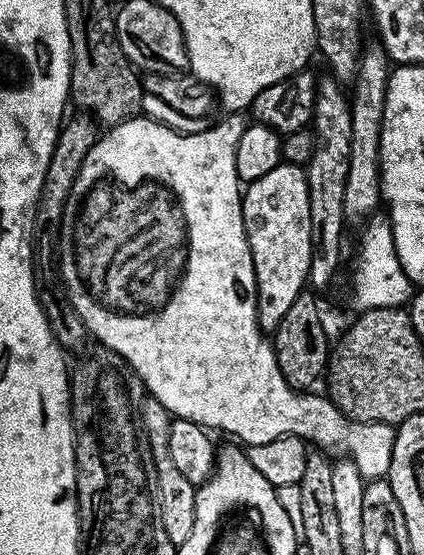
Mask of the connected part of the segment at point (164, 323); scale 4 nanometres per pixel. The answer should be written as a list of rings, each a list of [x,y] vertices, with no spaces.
[[[135,116],[111,126],[92,144],[84,164],[70,189],[70,195],[64,208],[64,216],[58,233],[58,257],[60,282],[66,292],[66,300],[79,314],[86,326],[86,333],[95,343],[116,352],[133,368],[148,391],[149,397],[160,400],[164,408],[174,418],[187,418],[211,431],[223,430],[226,434],[235,434],[246,446],[268,444],[284,434],[295,434],[296,437],[308,440],[311,447],[317,448],[330,456],[348,456],[356,464],[363,479],[373,480],[386,478],[392,464],[392,444],[395,427],[389,422],[356,422],[346,417],[339,406],[334,405],[329,397],[317,398],[314,392],[294,390],[284,380],[280,368],[274,364],[274,347],[267,335],[258,326],[256,312],[256,276],[250,255],[250,245],[246,239],[244,216],[242,215],[242,196],[238,173],[236,172],[236,144],[246,127],[240,116],[226,116],[219,126],[210,126],[199,134],[181,134],[154,118]]]

